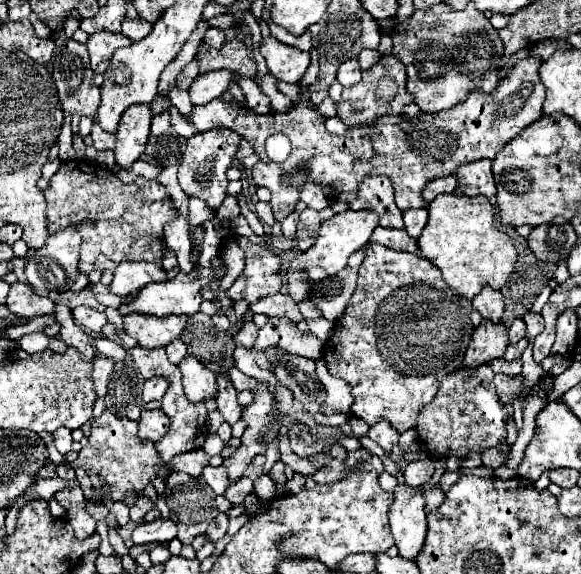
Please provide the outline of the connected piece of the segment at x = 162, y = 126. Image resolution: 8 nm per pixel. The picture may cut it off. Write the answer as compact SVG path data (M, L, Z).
M168 113L156 115L152 119L152 131L146 145L146 155L158 159L164 167L168 167L174 165L184 155L184 145L186 139L172 129Z

